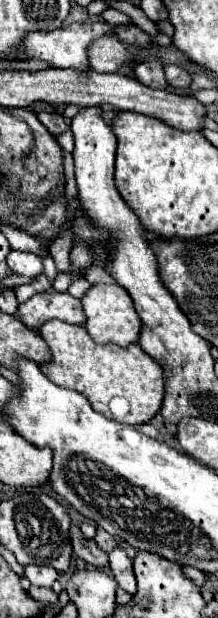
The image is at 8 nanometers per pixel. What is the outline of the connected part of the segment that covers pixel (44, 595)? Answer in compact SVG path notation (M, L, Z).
M32 586L28 592L34 594L34 600L40 600L40 602L56 602L58 600L58 594L52 590L52 588L38 588L38 586Z

